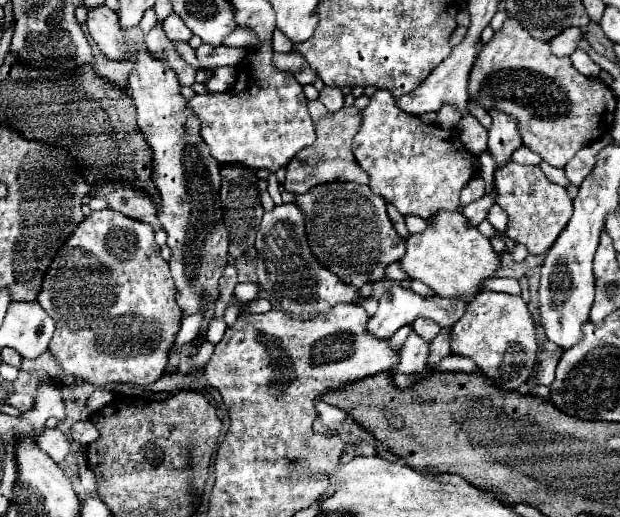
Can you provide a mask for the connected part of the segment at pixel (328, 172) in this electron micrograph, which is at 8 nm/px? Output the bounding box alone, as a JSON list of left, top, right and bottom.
[283,99,369,193]

